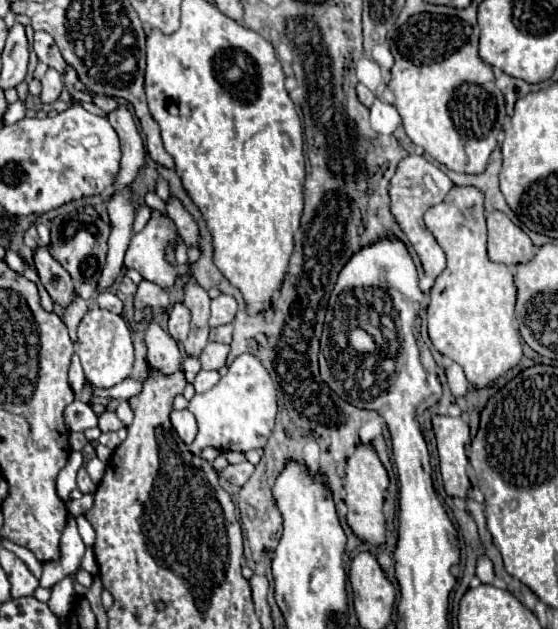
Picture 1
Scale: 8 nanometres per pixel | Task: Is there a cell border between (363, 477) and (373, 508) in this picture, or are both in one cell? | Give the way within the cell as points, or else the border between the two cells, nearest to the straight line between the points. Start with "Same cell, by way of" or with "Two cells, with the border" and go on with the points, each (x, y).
Same cell, by way of (372, 496)

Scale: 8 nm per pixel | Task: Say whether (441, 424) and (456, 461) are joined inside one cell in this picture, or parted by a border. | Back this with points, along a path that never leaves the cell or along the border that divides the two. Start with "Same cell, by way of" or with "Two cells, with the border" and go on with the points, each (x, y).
Same cell, by way of (442, 443)

